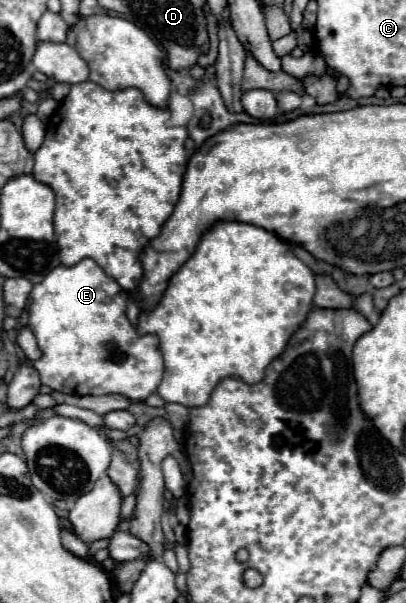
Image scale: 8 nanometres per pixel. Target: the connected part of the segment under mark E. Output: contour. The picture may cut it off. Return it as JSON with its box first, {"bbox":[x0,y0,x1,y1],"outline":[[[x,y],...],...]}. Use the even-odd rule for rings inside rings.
{"bbox":[27,258,163,402],"outline":[[[85,258],[69,268],[57,266],[39,284],[35,284],[27,312],[29,326],[41,350],[41,358],[31,362],[31,366],[39,372],[41,384],[63,394],[121,394],[131,402],[145,402],[147,396],[157,390],[163,378],[163,358],[157,336],[137,336],[137,330],[127,320],[127,298],[129,294],[91,258]]]}

